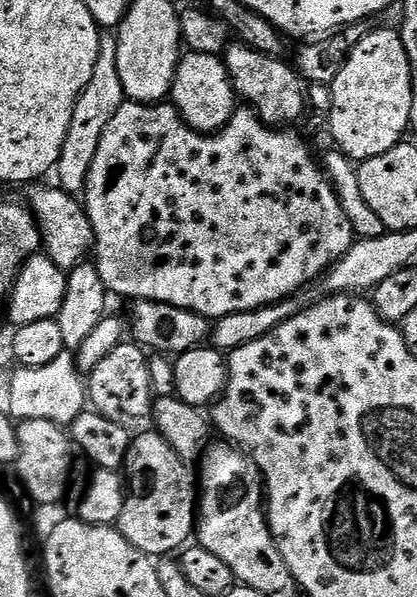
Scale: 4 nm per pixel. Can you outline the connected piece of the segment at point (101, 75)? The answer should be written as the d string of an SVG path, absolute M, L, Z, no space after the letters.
M104 33L99 40L99 50L96 67L93 68L92 79L83 89L77 104L74 106L73 119L70 120L65 142L62 144L61 156L55 174L60 189L67 194L80 195L87 184L88 170L92 166L93 156L97 152L97 144L108 126L109 120L116 115L118 108L126 101L126 94L121 85L121 76L117 71L116 40L112 33Z

